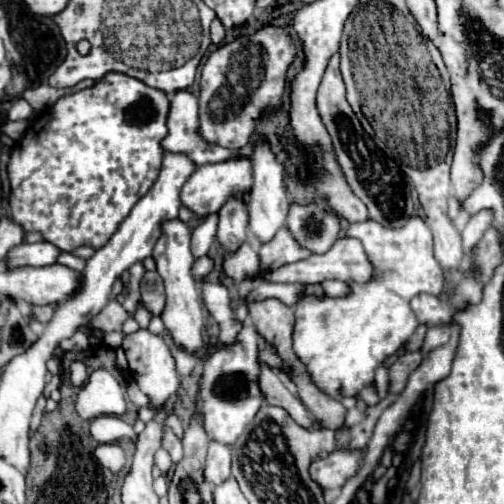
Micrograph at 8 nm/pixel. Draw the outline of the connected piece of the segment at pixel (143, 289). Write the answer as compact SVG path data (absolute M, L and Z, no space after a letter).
M148 271L142 277L140 283L140 295L142 295L142 305L152 311L154 315L160 315L164 305L166 305L166 295L164 295L164 285L162 277L158 277L156 271Z

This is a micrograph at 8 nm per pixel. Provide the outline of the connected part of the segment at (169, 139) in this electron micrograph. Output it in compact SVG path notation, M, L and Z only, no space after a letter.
M190 91L172 95L168 135L162 139L162 149L170 153L186 153L196 165L220 163L232 153L226 147L210 145L198 137L198 99Z

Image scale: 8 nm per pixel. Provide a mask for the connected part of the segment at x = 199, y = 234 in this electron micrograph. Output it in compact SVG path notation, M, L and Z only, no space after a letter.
M208 215L194 231L192 231L192 253L194 257L204 257L212 245L212 241L216 239L216 223L218 223L218 215Z

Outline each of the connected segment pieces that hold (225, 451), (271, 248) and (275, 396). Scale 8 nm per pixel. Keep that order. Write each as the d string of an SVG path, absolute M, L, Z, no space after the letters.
M218 441L210 443L208 459L206 459L206 471L204 471L204 475L210 483L218 485L230 477L230 457L232 457L230 445L222 445Z
M282 227L260 249L260 259L262 259L262 265L266 269L296 263L296 261L302 261L302 259L306 259L310 255L312 255L310 249L302 249L302 245L298 245L298 241L294 241L294 237L290 237L290 231L286 227Z
M270 367L260 369L258 383L260 383L262 395L268 405L278 405L278 407L286 409L290 413L290 417L294 417L294 421L298 421L298 425L302 425L302 427L308 427L308 429L318 427L314 423L314 419L310 417L310 413L306 411L306 407L300 403L300 399L290 393L290 389L284 385L284 381L278 375L274 375L274 371Z

